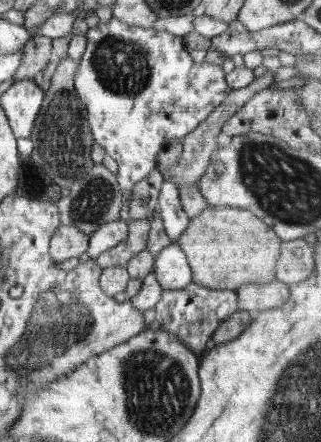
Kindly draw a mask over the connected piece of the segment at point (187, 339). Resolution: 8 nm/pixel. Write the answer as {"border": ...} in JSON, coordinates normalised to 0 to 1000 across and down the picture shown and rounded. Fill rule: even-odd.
{"border":[[[598,638],[573,654],[511,656],[483,701],[483,722],[505,744],[555,760],[598,799],[632,805],[648,767],[695,726],[745,704],[745,690],[732,656],[670,656]]]}

